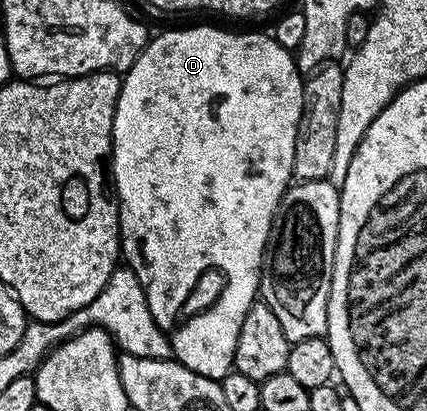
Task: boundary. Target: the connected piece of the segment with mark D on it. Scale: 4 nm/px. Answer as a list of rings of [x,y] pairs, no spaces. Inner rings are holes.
[[[200,24],[197,28],[172,28],[161,36],[153,35],[148,45],[140,52],[128,71],[123,73],[120,85],[120,97],[116,103],[114,126],[112,127],[112,158],[110,175],[114,181],[114,195],[120,205],[120,250],[127,267],[134,270],[138,282],[142,282],[142,290],[146,294],[146,302],[150,306],[150,314],[154,314],[154,322],[165,330],[171,330],[180,316],[180,311],[187,304],[196,300],[196,295],[203,288],[212,288],[217,284],[220,293],[209,302],[208,308],[193,314],[184,320],[173,332],[170,332],[172,356],[182,366],[194,370],[194,374],[202,374],[211,380],[223,380],[233,371],[238,346],[238,330],[242,330],[242,322],[246,322],[246,314],[252,304],[257,303],[260,291],[260,268],[264,264],[264,251],[268,249],[268,235],[276,217],[284,191],[293,183],[292,167],[294,166],[294,142],[296,128],[302,118],[304,105],[304,80],[296,66],[296,57],[287,48],[283,48],[275,35],[264,32],[227,32],[224,28],[211,28],[208,24]]]

